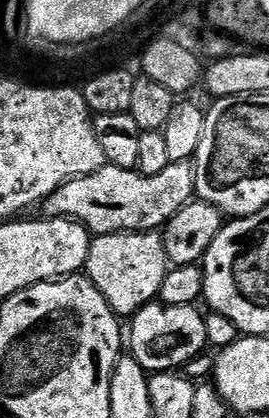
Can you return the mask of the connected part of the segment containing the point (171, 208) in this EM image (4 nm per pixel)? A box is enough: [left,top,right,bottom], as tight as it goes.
[42,161,196,237]

